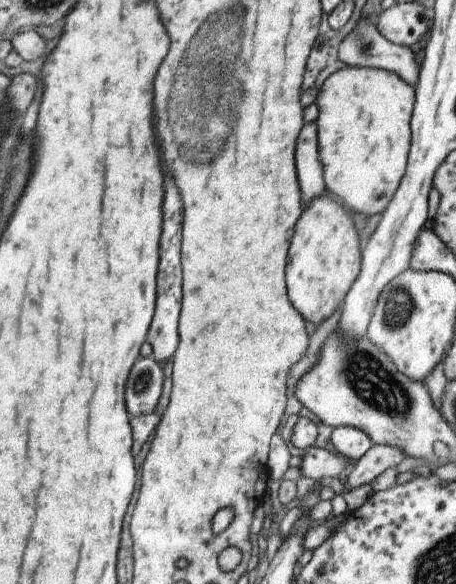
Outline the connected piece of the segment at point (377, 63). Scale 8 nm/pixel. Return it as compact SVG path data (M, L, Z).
M360 19L350 33L341 39L337 50L337 58L348 66L359 68L376 68L395 73L402 81L412 87L416 83L419 67L414 63L414 54L410 48L390 43L383 35L378 33L373 21Z

